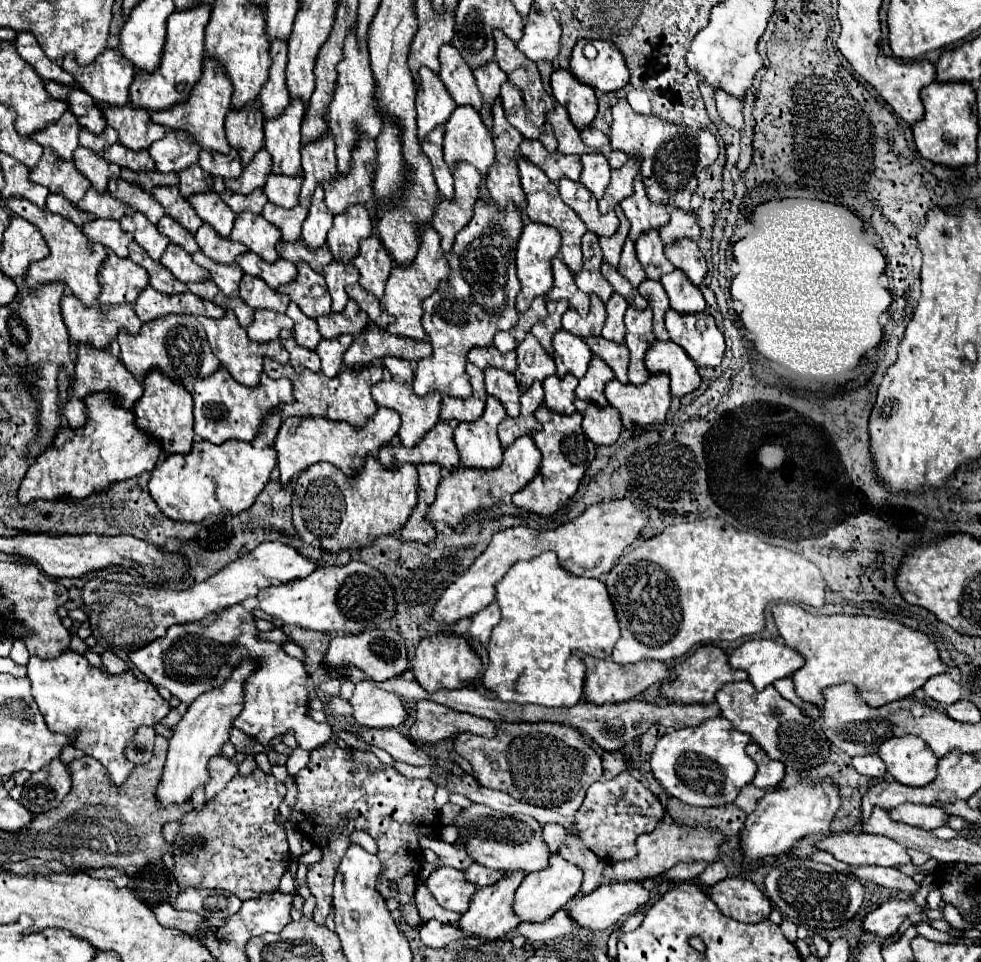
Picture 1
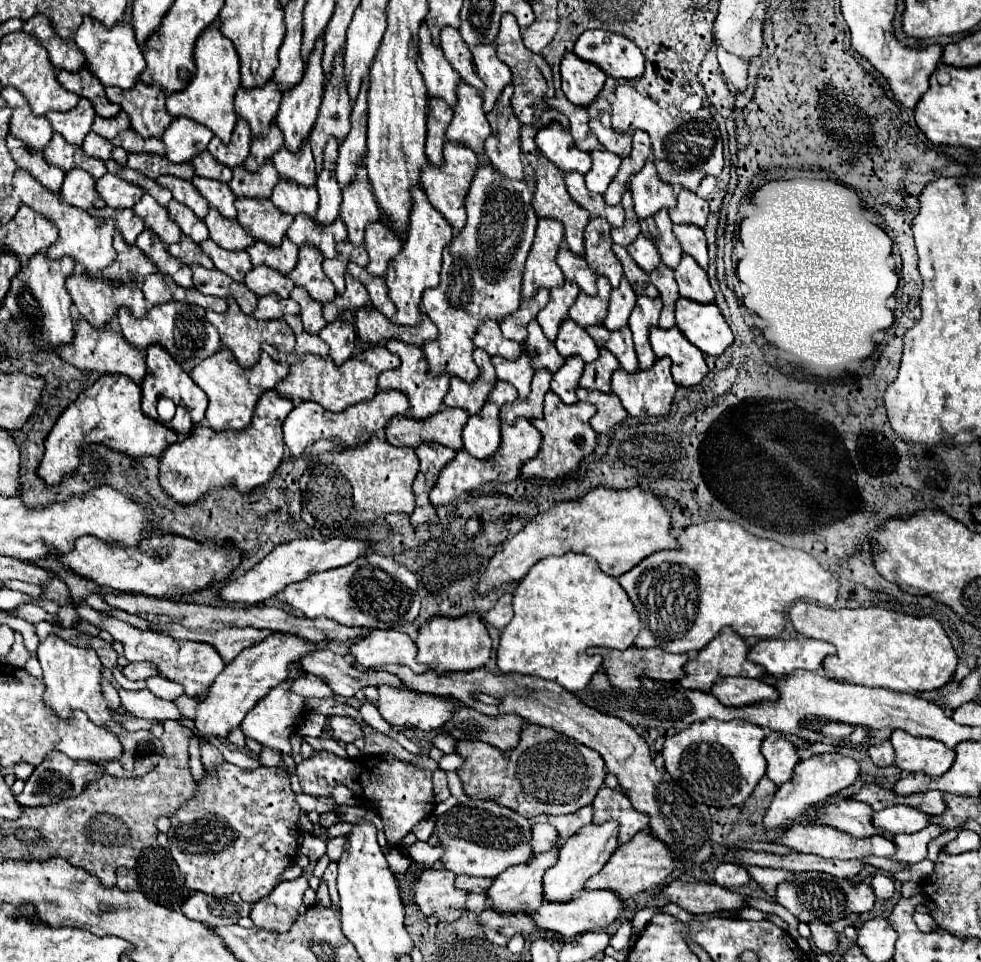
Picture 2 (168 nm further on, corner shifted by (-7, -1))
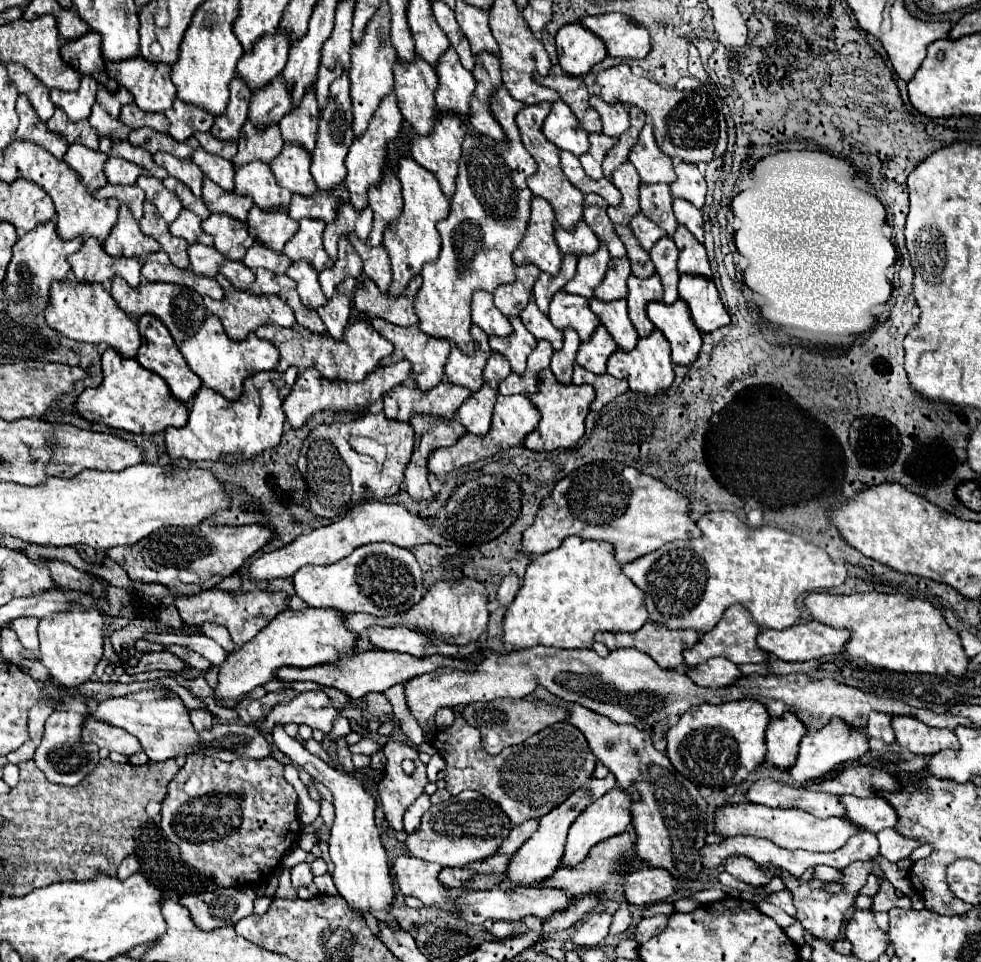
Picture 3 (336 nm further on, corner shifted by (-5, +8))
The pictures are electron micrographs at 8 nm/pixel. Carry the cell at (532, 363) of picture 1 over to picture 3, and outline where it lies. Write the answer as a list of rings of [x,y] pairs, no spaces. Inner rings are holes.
[[[530,296],[526,308],[520,314],[524,326],[538,338],[538,340],[548,340],[552,344],[554,350],[560,350],[562,346],[562,330],[554,328],[554,324],[550,322],[550,318],[546,314],[542,314],[534,302],[534,298]]]

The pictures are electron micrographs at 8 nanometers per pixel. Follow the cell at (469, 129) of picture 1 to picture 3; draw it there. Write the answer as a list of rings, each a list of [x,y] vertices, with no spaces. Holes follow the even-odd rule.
[[[452,46],[440,56],[436,66],[438,88],[436,88],[436,104],[440,112],[450,112],[464,116],[468,114],[468,98],[476,86],[472,74],[460,64],[460,58]]]

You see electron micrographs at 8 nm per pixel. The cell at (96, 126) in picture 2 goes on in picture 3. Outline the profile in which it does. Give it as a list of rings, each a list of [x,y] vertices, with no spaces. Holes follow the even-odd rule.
[[[100,86],[98,96],[96,96],[96,102],[100,102],[114,118],[118,118],[120,108],[122,108],[124,104],[130,104],[132,100],[134,100],[132,94],[130,94],[124,86],[120,86],[118,92],[108,92],[104,86]]]

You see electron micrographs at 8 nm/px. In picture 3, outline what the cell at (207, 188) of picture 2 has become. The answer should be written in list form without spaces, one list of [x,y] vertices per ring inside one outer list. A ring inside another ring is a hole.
[[[196,148],[192,154],[192,162],[200,166],[200,170],[214,180],[220,188],[232,192],[234,190],[234,164],[232,160],[220,158],[216,154],[206,154],[204,148]]]

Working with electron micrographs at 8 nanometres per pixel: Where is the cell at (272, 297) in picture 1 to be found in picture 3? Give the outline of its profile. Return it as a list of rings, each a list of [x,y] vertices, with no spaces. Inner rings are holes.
[[[254,242],[252,248],[248,248],[244,260],[242,260],[248,268],[256,270],[256,268],[268,268],[276,274],[284,274],[286,268],[290,266],[290,258],[286,258],[284,254],[274,252],[272,248],[264,246],[262,242]]]

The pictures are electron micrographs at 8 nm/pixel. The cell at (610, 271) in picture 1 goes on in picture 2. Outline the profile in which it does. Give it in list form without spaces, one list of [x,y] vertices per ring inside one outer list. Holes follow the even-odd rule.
[[[614,245],[612,251],[614,251],[614,255],[620,259],[620,263],[622,263],[622,267],[624,267],[624,277],[630,281],[634,293],[636,293],[636,295],[648,295],[648,297],[658,297],[658,291],[656,291],[656,287],[650,283],[650,277],[648,277],[640,267],[636,267],[636,263],[630,259],[628,251],[626,251],[624,247],[620,249],[618,245]]]

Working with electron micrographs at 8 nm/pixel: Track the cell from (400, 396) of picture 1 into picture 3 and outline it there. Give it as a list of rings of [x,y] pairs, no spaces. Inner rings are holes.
[[[372,318],[370,320],[374,330],[384,336],[386,340],[390,340],[394,344],[394,352],[386,358],[380,360],[380,366],[390,366],[398,360],[410,360],[412,364],[412,378],[420,384],[422,390],[430,390],[434,388],[436,384],[440,384],[444,380],[444,364],[446,364],[446,358],[450,354],[450,342],[446,338],[432,338],[428,334],[424,334],[418,326],[412,326],[412,328],[400,328],[400,326],[392,326],[388,322],[384,322],[384,318]]]

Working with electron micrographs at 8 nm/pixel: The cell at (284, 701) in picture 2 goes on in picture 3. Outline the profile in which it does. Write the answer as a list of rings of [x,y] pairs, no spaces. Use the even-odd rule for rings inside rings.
[[[276,726],[272,732],[272,740],[280,752],[284,752],[292,764],[298,764],[304,768],[312,778],[322,782],[332,792],[332,804],[334,804],[334,824],[332,824],[332,836],[330,836],[330,858],[336,866],[332,878],[340,892],[340,896],[354,908],[368,912],[372,910],[388,910],[394,900],[394,882],[390,876],[390,866],[386,858],[386,850],[380,842],[380,832],[374,824],[374,810],[376,810],[376,798],[366,788],[362,778],[356,778],[352,774],[340,772],[336,768],[330,768],[324,760],[318,756],[312,756],[300,742],[290,738],[282,726]]]

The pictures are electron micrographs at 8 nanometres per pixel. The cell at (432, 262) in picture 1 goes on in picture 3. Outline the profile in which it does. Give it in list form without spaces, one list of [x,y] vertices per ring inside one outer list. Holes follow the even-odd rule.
[[[402,158],[398,164],[398,178],[402,182],[402,196],[404,196],[404,208],[402,214],[388,224],[384,230],[384,246],[388,248],[390,262],[392,262],[392,284],[388,288],[388,294],[400,296],[406,288],[406,284],[412,280],[412,276],[420,274],[424,262],[432,262],[440,254],[440,236],[436,230],[436,224],[448,216],[450,202],[444,196],[438,178],[422,168],[412,158]]]

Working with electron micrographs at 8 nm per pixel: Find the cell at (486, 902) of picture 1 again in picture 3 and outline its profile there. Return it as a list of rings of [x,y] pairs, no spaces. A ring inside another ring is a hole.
[[[586,788],[576,790],[566,802],[562,802],[560,806],[556,806],[556,810],[548,812],[544,818],[538,820],[538,830],[536,834],[532,834],[522,846],[520,850],[512,856],[512,862],[508,866],[508,878],[512,884],[528,884],[528,886],[536,886],[540,884],[544,878],[548,878],[548,874],[552,874],[556,870],[556,866],[560,864],[562,856],[564,856],[564,844],[566,844],[566,834],[570,824],[578,818],[578,814],[590,804],[590,794]]]

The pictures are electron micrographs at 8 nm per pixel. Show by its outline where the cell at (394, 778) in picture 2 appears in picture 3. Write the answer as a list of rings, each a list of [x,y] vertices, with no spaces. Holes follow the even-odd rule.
[[[388,742],[384,754],[388,762],[386,774],[378,782],[378,796],[382,800],[382,806],[386,808],[386,820],[394,830],[402,830],[402,814],[424,792],[424,786],[428,784],[426,766],[420,762],[416,748],[402,742]],[[406,758],[416,764],[412,774],[406,774],[402,770],[402,760]]]

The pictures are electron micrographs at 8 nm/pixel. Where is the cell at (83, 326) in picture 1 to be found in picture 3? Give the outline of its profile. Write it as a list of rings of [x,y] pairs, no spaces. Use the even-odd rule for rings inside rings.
[[[86,238],[82,248],[78,252],[70,254],[68,262],[72,266],[72,272],[74,272],[76,280],[80,280],[80,282],[110,282],[114,276],[122,276],[134,288],[140,284],[142,260],[140,258],[112,258],[104,252],[102,244],[96,238]]]

